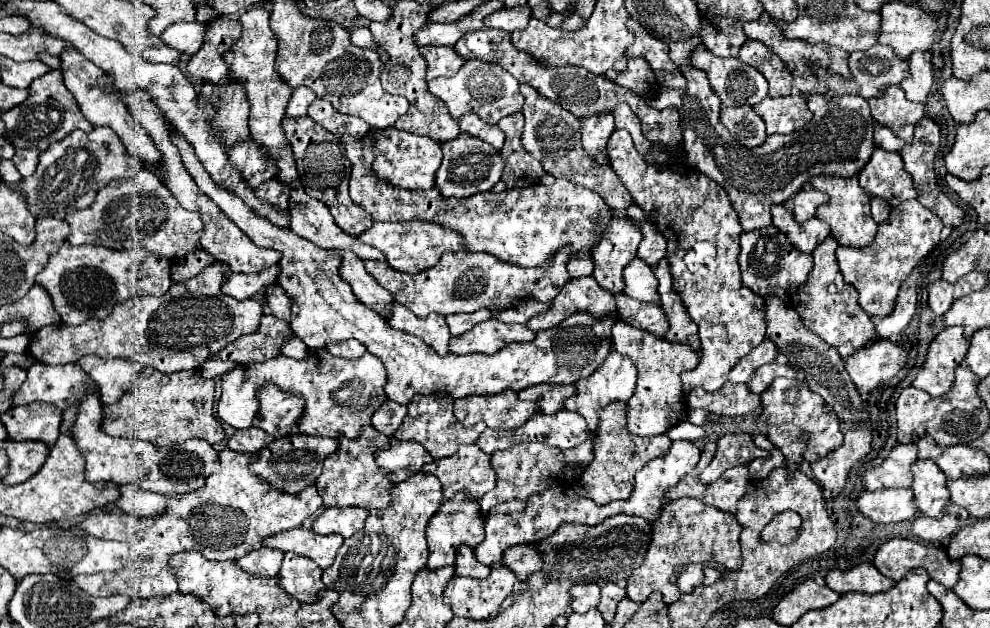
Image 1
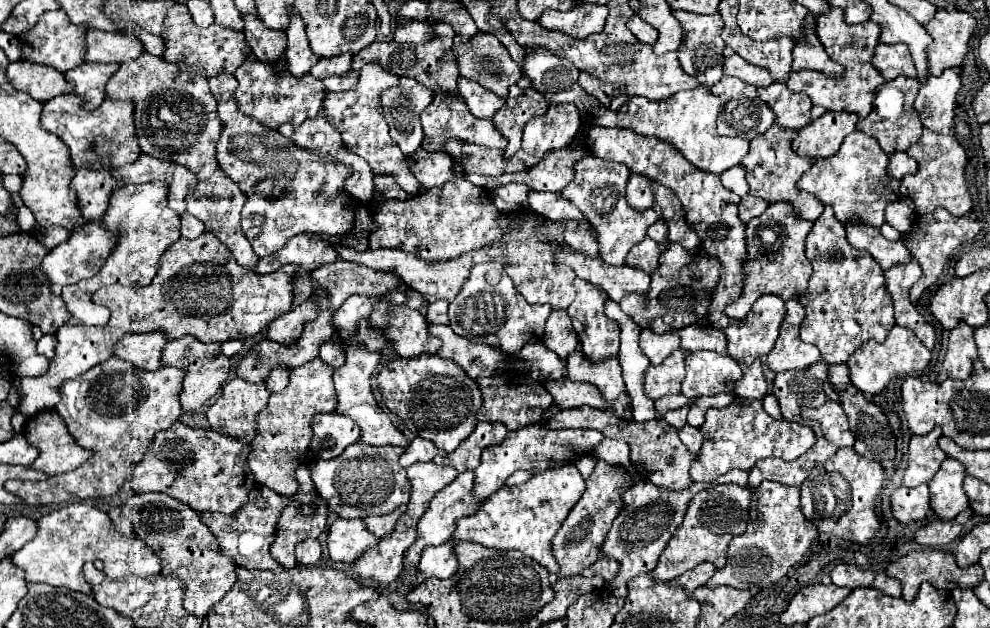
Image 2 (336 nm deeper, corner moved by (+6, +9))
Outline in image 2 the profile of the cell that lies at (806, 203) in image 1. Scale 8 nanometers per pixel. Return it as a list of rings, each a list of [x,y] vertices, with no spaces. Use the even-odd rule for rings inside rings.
[[[856,130],[840,146],[840,152],[830,158],[818,158],[812,168],[798,182],[800,190],[806,190],[820,198],[824,206],[832,206],[840,222],[862,220],[864,224],[880,228],[884,224],[884,208],[888,202],[898,200],[898,180],[890,180],[886,174],[888,154],[880,150],[880,144]]]

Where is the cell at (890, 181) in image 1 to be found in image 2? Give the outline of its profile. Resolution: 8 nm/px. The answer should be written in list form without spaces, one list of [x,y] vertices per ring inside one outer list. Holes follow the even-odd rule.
[[[894,152],[890,156],[890,164],[888,164],[888,176],[894,178],[894,180],[900,180],[904,178],[906,174],[914,174],[918,170],[918,164],[916,160],[912,160],[906,152]]]

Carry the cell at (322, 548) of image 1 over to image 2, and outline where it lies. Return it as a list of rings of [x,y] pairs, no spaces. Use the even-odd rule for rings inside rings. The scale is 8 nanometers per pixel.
[[[336,518],[328,530],[328,552],[334,562],[354,562],[366,548],[378,544],[378,536],[366,530],[362,520]]]

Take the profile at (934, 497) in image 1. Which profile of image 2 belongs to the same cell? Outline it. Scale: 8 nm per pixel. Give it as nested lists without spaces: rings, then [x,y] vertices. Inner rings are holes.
[[[946,458],[946,462],[942,462],[940,470],[936,472],[936,476],[928,482],[930,508],[938,518],[952,520],[962,510],[968,508],[968,498],[962,490],[964,476],[966,476],[964,466],[954,458]]]

